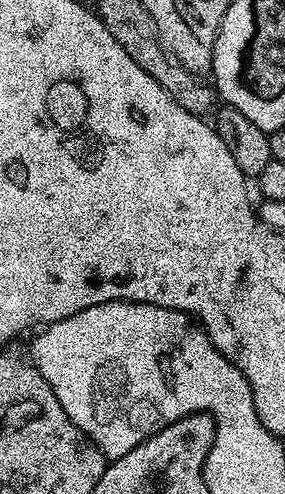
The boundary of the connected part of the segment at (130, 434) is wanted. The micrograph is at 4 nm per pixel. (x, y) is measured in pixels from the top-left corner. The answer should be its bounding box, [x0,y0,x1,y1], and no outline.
[34,300,259,461]

